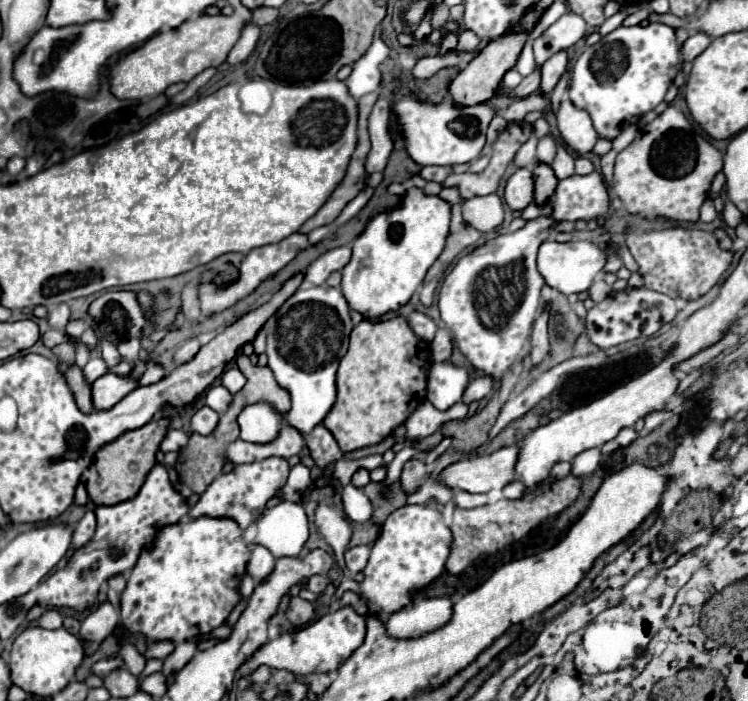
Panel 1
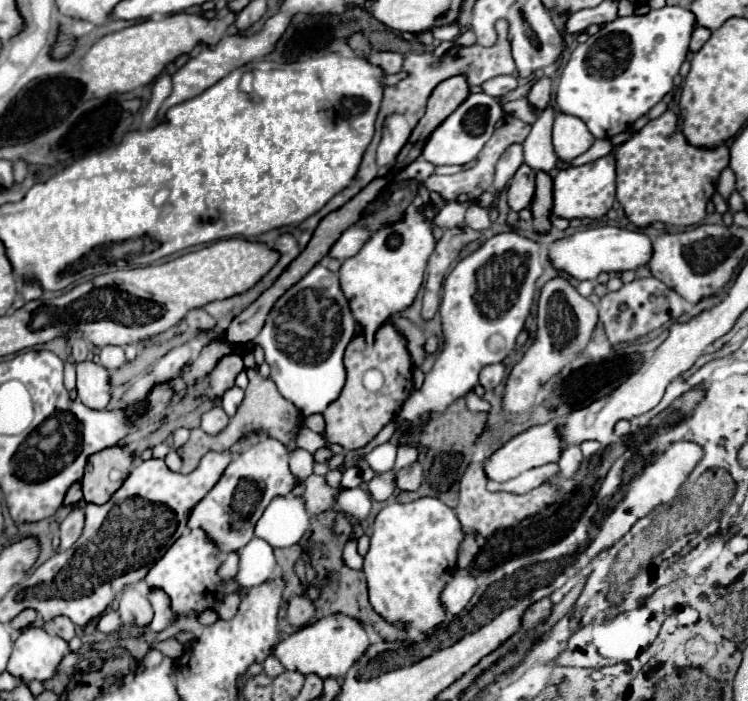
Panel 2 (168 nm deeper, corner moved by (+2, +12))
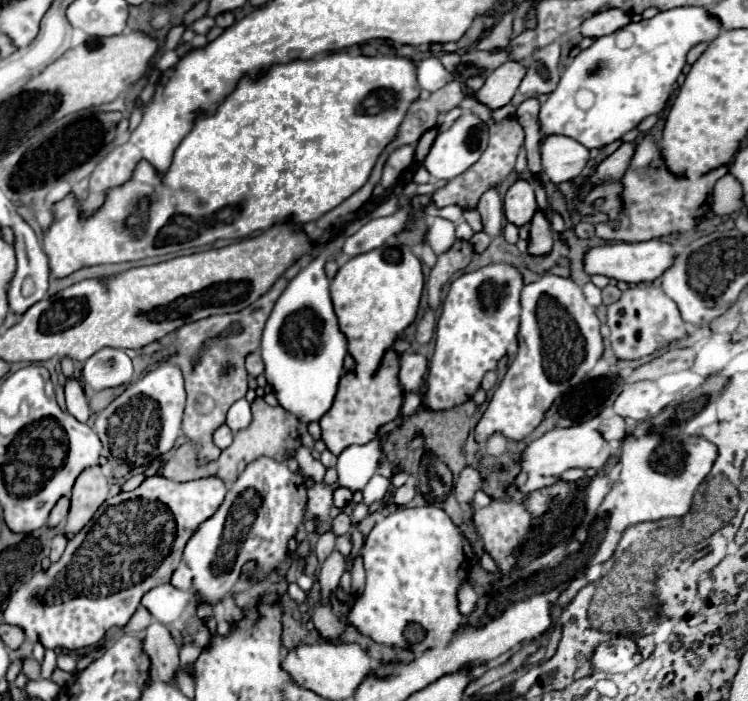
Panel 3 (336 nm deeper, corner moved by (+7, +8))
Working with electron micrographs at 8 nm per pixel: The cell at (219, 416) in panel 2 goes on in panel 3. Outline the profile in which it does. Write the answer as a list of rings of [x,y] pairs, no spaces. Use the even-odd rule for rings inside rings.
[[[222,425],[222,429],[218,429],[218,433],[214,433],[214,443],[220,447],[220,449],[226,449],[230,443],[232,443],[232,431],[226,427],[226,425]]]

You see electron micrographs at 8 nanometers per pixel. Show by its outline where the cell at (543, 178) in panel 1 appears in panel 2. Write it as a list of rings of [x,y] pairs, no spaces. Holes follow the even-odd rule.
[[[537,171],[537,191],[531,203],[533,211],[533,225],[539,231],[547,231],[551,221],[547,221],[547,213],[551,211],[551,197],[553,197],[553,179],[545,171]]]

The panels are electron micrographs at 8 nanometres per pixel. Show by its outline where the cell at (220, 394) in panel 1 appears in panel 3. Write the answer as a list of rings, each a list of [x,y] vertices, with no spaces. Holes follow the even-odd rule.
[[[246,399],[242,401],[236,401],[230,411],[228,411],[228,417],[226,417],[226,425],[236,433],[240,429],[246,429],[252,421],[252,413],[250,413],[250,403]]]

